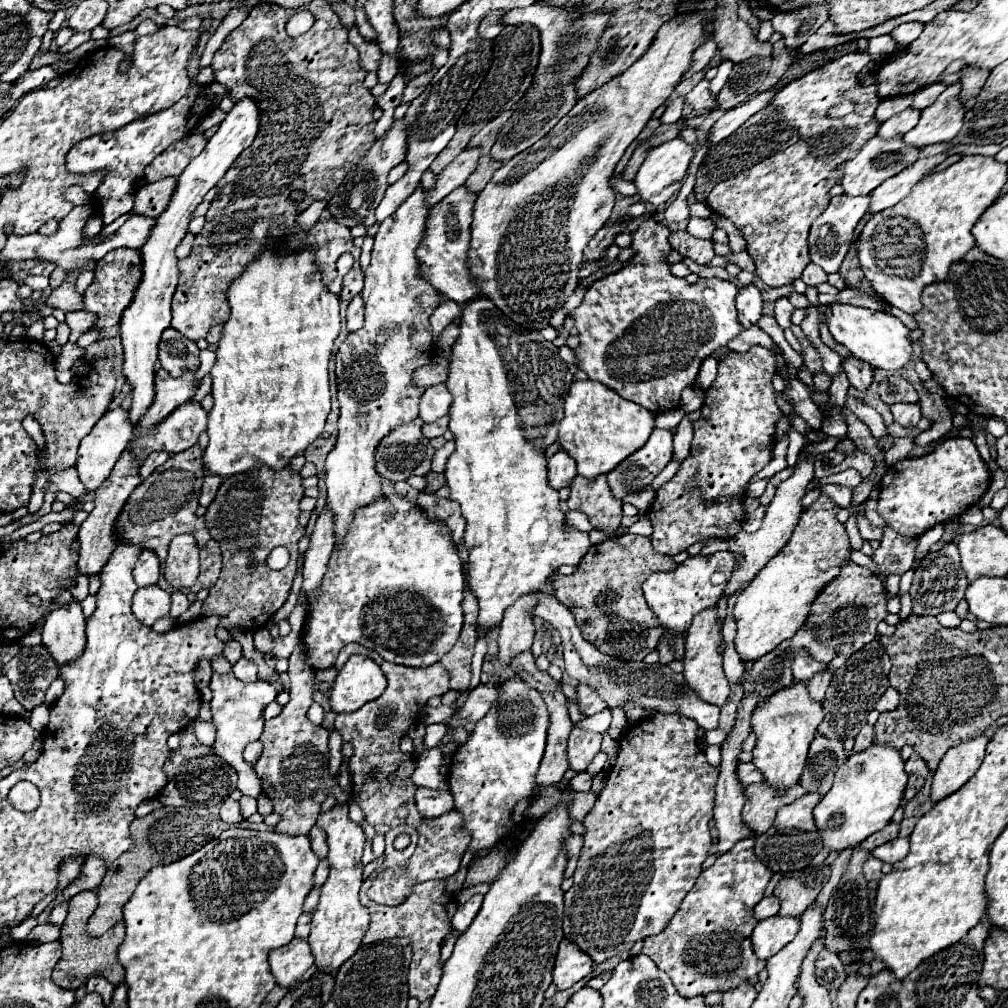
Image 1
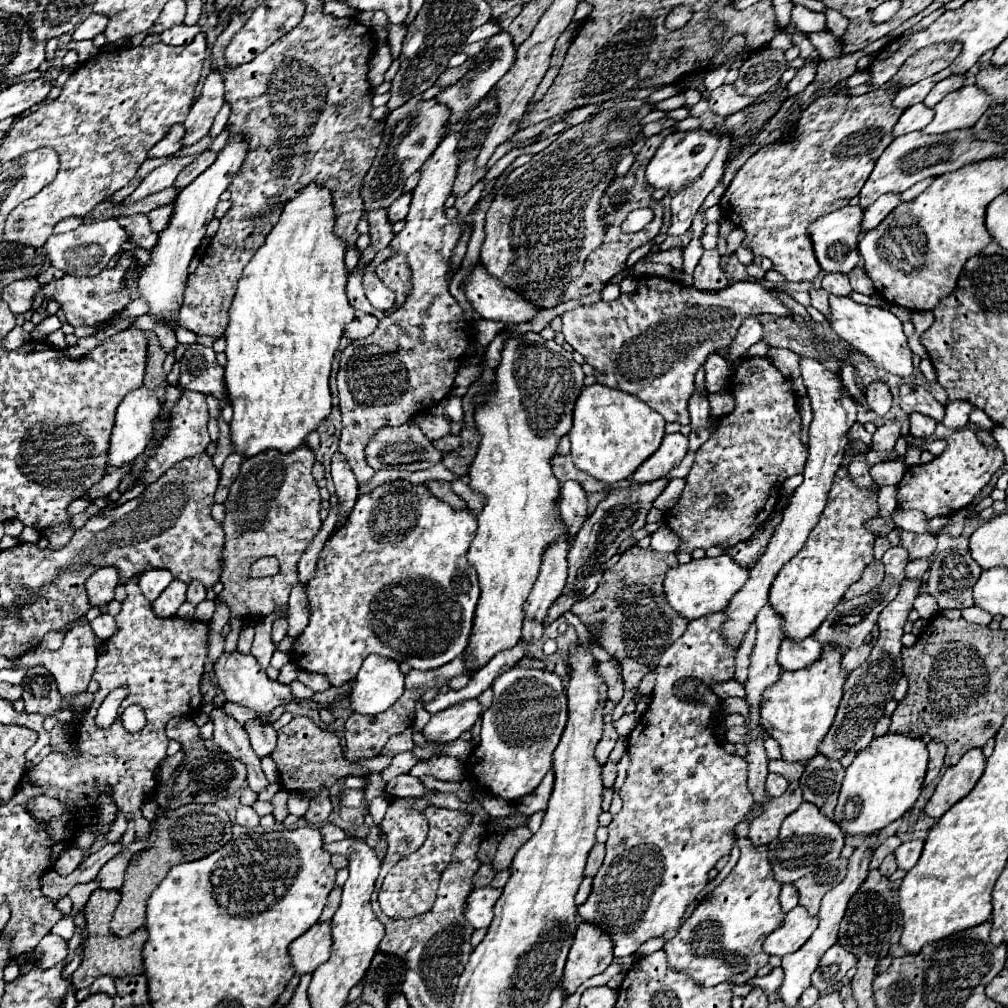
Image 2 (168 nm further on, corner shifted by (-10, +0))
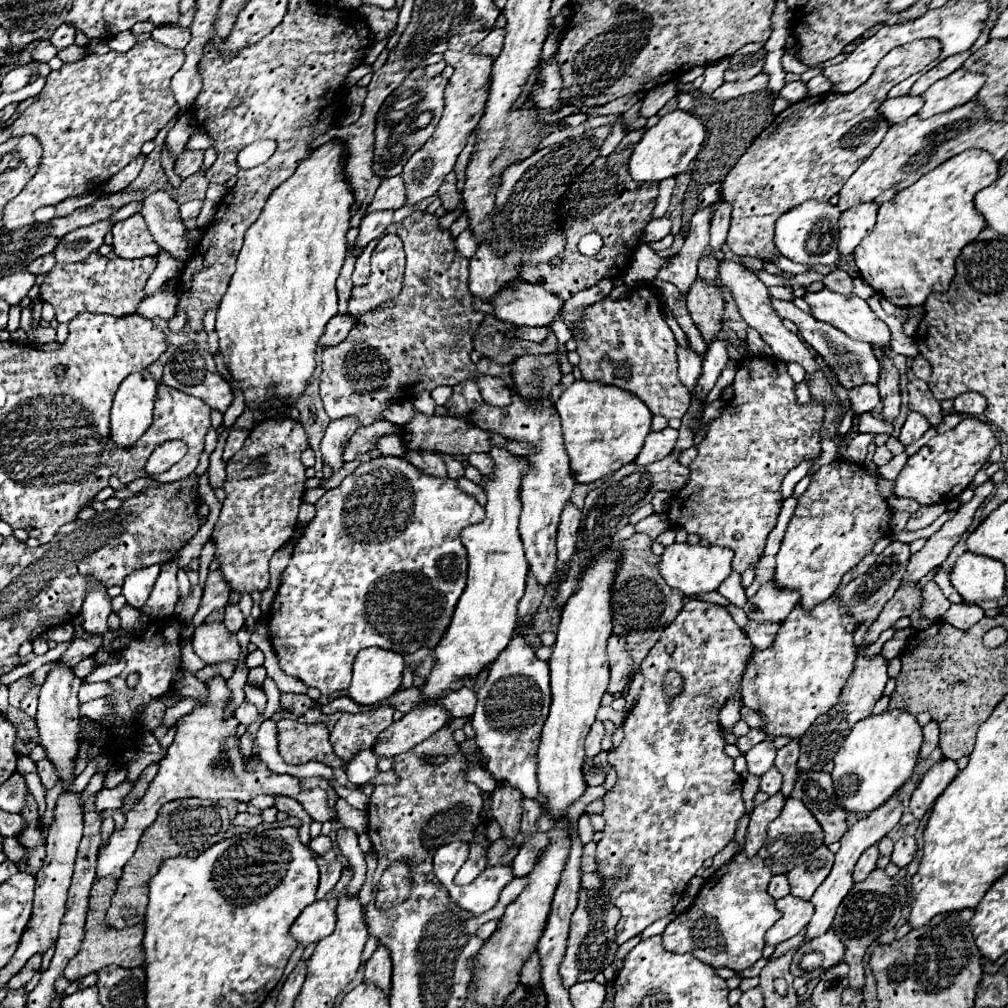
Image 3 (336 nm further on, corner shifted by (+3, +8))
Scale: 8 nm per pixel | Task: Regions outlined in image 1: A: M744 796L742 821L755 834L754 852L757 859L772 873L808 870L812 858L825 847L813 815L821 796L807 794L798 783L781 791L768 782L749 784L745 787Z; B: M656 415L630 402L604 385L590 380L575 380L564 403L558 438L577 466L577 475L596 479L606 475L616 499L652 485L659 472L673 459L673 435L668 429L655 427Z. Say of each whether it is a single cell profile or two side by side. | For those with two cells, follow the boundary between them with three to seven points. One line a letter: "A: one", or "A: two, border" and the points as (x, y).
A: two, border (806, 793), (780, 807), (773, 819), (773, 824), (764, 833), (760, 833), (755, 837)
B: two, border (654, 426), (646, 441), (606, 475)

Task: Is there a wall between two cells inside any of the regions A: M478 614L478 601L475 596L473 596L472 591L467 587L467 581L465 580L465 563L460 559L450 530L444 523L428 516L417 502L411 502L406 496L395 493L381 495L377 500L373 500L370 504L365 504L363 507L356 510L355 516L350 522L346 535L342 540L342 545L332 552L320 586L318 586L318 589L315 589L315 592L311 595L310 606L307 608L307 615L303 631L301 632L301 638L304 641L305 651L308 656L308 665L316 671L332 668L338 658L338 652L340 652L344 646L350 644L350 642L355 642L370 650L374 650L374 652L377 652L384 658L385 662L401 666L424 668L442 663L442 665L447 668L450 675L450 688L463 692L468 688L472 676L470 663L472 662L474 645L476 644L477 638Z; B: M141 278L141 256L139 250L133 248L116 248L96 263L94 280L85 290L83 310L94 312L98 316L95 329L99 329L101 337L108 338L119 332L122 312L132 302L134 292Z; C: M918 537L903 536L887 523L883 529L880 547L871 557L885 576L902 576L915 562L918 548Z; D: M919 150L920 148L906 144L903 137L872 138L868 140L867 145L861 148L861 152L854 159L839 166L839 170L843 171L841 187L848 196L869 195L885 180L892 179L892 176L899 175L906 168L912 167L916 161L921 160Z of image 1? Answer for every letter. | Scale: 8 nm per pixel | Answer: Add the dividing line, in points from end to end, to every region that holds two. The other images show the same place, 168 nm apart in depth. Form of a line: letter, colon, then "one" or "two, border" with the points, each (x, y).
A: two, border (467, 587), (463, 593), (461, 604), (463, 623), (460, 633), (451, 649), (440, 662)
B: one
C: one
D: one

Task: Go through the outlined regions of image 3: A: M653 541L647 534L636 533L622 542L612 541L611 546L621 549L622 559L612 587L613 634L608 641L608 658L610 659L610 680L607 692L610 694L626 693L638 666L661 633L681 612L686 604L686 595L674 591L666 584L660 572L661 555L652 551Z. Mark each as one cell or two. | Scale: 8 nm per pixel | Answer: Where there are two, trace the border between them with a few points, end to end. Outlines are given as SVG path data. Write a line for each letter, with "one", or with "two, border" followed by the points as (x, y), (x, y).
A: two, border (614, 633), (620, 634), (625, 639), (626, 647), (637, 667)

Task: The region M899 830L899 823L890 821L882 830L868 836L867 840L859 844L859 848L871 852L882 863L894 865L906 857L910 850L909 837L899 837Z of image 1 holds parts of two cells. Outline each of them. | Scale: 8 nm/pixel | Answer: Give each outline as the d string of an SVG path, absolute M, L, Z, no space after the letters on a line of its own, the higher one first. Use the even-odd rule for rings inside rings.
M890 821L890 823L888 823L886 827L882 828L882 830L872 834L872 836L868 836L867 840L864 840L859 844L859 848L872 853L875 848L894 840L896 837L899 837L899 830L899 823Z
M896 837L894 840L875 848L871 855L881 860L882 863L885 862L894 865L896 862L906 857L909 850L909 837Z

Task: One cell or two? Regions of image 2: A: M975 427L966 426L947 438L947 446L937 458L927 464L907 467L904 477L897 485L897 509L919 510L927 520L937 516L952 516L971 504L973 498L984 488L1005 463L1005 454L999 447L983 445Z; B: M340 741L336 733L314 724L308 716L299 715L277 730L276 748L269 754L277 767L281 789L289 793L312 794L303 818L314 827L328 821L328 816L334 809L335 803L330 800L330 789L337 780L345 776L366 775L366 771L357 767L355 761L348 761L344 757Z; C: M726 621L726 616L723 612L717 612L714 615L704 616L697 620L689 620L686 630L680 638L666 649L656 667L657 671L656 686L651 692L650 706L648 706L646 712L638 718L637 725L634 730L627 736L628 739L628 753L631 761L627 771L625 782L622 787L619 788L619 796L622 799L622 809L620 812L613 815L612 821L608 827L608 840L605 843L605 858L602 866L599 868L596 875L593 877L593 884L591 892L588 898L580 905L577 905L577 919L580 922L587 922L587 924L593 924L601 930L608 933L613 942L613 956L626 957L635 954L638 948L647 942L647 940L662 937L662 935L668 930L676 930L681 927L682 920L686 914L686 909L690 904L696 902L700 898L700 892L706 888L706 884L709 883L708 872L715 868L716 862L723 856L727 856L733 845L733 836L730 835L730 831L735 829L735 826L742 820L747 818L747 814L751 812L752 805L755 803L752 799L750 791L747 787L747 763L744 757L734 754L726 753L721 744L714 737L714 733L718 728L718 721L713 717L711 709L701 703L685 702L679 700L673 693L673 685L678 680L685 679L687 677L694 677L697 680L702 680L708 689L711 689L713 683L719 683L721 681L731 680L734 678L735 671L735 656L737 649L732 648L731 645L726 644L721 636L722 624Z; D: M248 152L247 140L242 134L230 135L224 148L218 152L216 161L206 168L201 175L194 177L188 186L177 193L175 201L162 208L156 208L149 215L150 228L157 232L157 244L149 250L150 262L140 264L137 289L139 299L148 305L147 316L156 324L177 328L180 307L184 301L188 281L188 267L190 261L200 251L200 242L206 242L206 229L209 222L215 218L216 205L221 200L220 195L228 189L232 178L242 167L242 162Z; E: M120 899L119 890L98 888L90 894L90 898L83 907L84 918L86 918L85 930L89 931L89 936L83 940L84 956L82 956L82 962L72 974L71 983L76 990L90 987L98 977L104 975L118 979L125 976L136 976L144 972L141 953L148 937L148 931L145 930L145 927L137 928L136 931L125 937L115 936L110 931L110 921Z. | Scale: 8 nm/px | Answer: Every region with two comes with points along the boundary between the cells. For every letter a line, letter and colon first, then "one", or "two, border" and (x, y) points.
A: one
B: one
C: one
D: two, border (173, 203), (167, 223), (157, 232)
E: one

